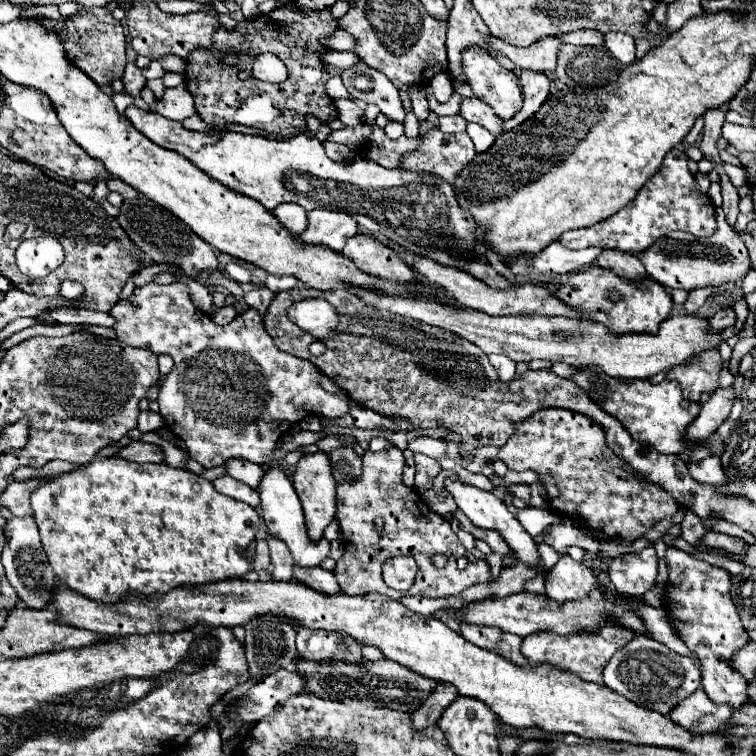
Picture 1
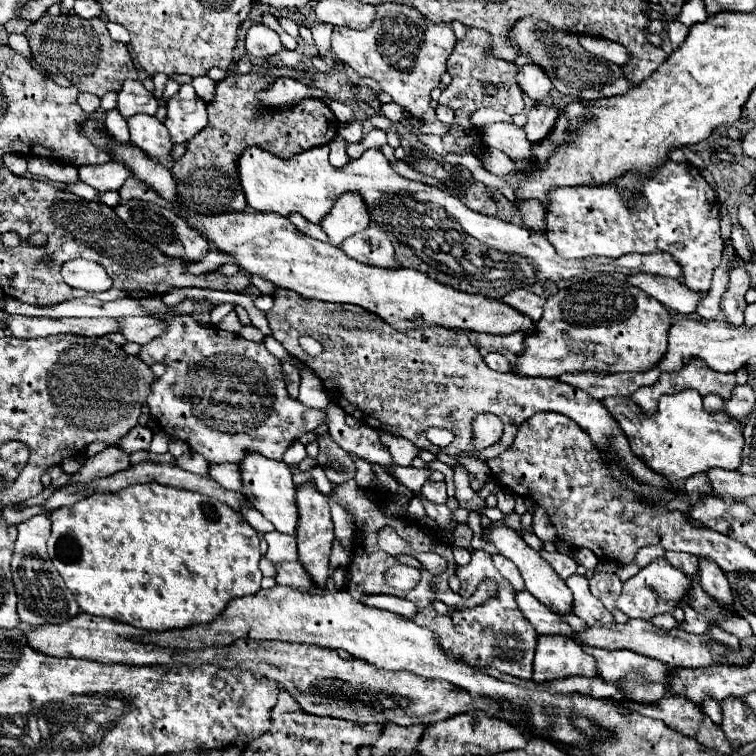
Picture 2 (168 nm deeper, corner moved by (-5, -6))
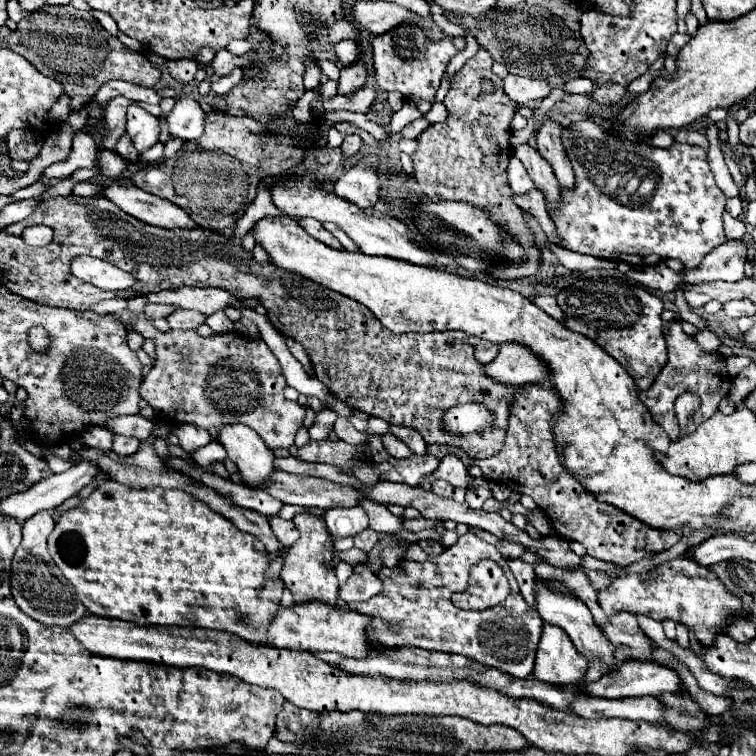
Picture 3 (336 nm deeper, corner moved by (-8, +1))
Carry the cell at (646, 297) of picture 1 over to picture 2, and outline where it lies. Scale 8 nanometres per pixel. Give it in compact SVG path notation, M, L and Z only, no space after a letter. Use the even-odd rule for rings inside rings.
M597 276L591 282L559 290L547 300L543 318L537 322L537 332L525 338L525 354L515 360L511 372L533 378L559 378L567 372L647 372L665 356L669 326L671 316L667 308L653 296L623 278ZM575 354L583 354L591 364L575 366Z

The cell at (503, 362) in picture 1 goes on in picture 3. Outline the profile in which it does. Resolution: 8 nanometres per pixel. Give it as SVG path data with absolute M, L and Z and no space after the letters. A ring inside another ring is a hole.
M482 341L480 345L476 345L476 359L480 359L480 363L484 363L484 365L492 363L496 359L496 355L498 355L498 349L500 349L500 345Z

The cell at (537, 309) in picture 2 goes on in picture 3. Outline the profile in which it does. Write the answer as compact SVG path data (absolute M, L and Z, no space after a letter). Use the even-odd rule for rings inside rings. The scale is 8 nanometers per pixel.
M540 295L540 297L532 297L532 301L534 301L542 311L546 311L550 317L562 321L562 311L560 311L560 307L556 305L556 299L554 299L554 297L550 297L550 295Z

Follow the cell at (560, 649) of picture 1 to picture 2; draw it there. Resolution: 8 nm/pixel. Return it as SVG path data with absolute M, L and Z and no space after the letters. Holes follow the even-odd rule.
M539 636L533 662L533 682L551 682L569 676L595 678L595 660L571 638Z

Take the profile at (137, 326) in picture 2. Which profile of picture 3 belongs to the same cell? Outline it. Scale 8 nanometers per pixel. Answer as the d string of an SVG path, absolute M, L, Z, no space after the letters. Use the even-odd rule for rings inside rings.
M176 309L174 313L166 315L170 329L182 329L182 331L196 329L200 323L204 323L204 319L206 319L206 315L202 315L198 311L186 311L186 309Z

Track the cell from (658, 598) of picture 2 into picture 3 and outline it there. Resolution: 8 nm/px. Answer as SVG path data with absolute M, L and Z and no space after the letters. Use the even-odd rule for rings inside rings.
M686 557L666 561L644 575L620 575L606 591L598 593L598 601L606 615L616 611L630 611L646 613L656 621L668 617L678 623L684 623L696 633L700 643L712 643L716 631L724 631L728 615L748 615L740 599L736 599L720 583L720 579L714 575L714 571L710 571L710 567L704 567L694 559Z

